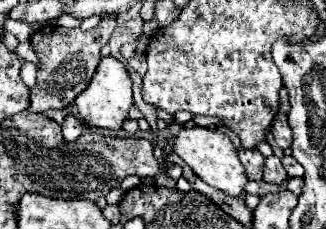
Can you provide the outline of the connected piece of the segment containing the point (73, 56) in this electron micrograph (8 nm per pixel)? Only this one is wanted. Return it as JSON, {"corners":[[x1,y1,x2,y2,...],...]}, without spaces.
{"corners":[[105,16,99,26,91,30,69,30,61,26,43,26,32,35,30,43,33,46,41,66,37,70,37,88,31,90,31,112,43,112,47,108,65,108,69,106,75,96,87,88,91,82,91,76,95,74,95,68,101,60,101,48,109,42,111,34,115,30,115,18]]}

